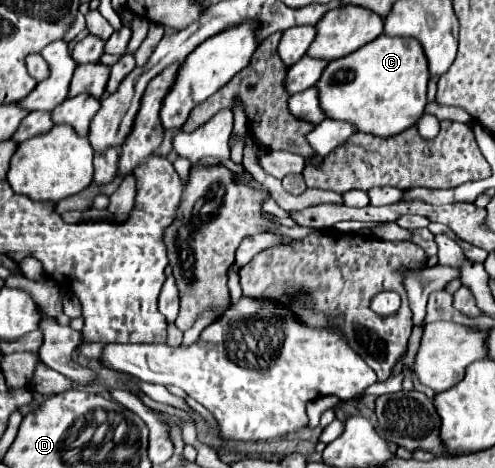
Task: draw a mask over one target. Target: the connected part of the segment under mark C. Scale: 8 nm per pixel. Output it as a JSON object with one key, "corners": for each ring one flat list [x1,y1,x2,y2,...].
{"corners":[[381,34,371,44,329,62,315,84,321,108,327,118,345,120,359,132,375,136,393,136,417,124,427,104,429,64,423,46,415,38,393,38]]}

